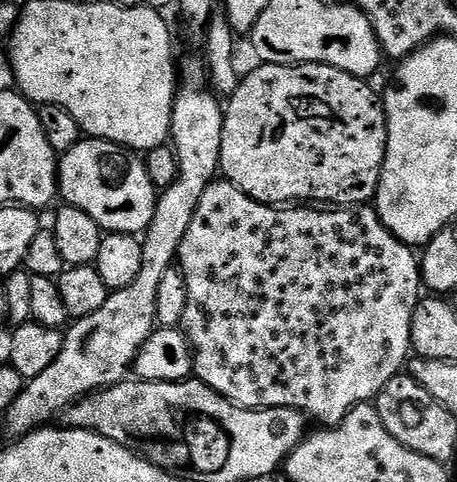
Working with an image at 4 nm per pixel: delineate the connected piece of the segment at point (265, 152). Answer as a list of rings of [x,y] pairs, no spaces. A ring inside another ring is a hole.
[[[278,63],[257,65],[257,68],[245,75],[240,80],[238,88],[233,95],[228,96],[227,106],[224,108],[225,120],[223,121],[223,145],[221,146],[220,174],[228,182],[237,186],[240,191],[247,193],[260,203],[270,205],[289,205],[294,201],[313,201],[318,199],[318,204],[329,205],[332,199],[338,199],[341,205],[365,205],[376,196],[377,186],[381,180],[381,170],[387,149],[387,133],[389,126],[385,120],[385,105],[380,94],[377,95],[369,88],[370,84],[364,79],[356,79],[351,73],[343,73],[334,67],[322,63],[298,63],[291,67],[284,67]]]

